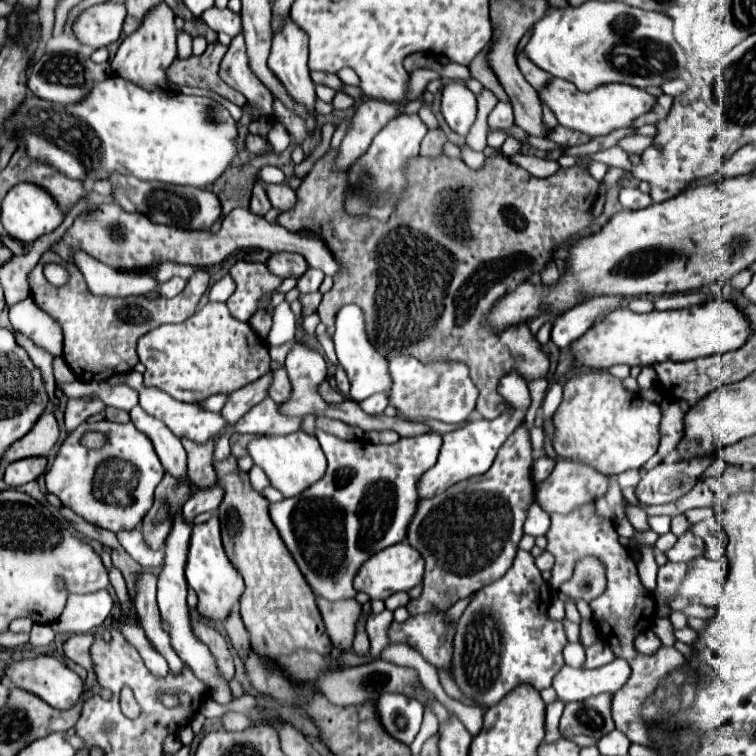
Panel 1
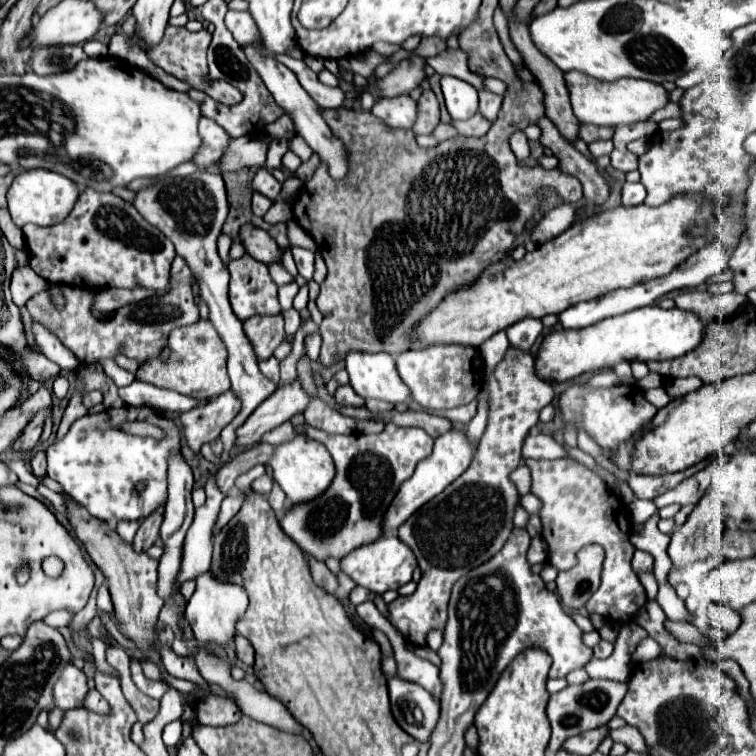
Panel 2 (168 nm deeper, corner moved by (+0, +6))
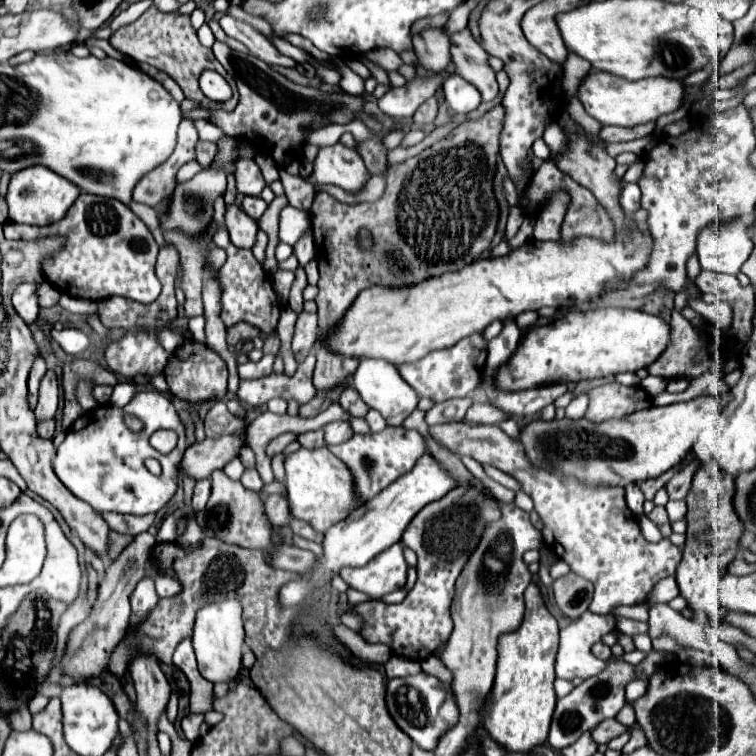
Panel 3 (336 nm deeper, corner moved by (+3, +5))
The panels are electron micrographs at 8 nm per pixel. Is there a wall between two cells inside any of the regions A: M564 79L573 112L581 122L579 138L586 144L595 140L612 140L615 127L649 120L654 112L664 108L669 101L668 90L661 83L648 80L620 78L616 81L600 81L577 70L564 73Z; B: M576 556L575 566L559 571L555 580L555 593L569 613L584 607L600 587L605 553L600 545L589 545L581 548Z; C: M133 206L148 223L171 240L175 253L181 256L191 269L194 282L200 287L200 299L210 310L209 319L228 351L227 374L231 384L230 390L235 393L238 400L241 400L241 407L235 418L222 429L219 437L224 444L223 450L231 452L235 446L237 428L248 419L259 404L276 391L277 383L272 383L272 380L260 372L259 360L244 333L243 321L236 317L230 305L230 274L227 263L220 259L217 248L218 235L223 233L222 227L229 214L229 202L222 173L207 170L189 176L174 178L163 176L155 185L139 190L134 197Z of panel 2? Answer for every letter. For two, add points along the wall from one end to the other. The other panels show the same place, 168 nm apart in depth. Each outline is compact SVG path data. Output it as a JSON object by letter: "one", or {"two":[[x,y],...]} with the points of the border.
{"A":{"two":[[581,124],[592,123],[598,126],[614,127]]},"B":"one","C":"one"}

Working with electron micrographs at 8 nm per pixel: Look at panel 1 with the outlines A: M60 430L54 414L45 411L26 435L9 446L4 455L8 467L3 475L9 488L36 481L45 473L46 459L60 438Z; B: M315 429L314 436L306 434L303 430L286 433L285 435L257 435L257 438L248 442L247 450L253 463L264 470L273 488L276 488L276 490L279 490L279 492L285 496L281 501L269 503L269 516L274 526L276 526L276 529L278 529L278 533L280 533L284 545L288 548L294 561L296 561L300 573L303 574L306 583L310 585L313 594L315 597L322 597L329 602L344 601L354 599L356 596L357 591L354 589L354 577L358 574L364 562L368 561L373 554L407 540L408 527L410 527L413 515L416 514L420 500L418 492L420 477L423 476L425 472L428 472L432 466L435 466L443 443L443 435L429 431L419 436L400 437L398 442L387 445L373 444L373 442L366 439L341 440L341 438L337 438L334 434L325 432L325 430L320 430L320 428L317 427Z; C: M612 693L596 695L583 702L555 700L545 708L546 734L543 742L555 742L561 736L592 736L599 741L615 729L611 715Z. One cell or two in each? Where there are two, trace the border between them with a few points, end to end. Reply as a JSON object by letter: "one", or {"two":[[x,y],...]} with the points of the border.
{"A":{"two":[[46,458],[43,456],[30,456],[8,463]]},"B":{"two":[[314,435],[326,459],[325,470],[316,481],[299,493],[284,497]]},"C":{"two":[[565,703],[558,721],[558,731],[562,735]]}}

